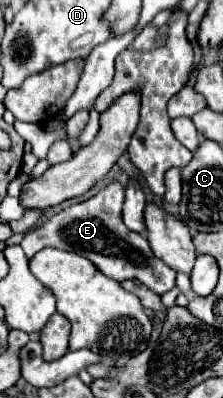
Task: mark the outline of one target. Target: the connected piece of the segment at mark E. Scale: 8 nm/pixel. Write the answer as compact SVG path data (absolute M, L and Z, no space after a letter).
M115 180L101 188L93 198L73 204L59 214L45 220L39 228L33 228L25 234L21 248L27 258L33 258L39 250L51 246L67 252L75 252L87 260L91 260L103 274L113 280L127 280L137 278L155 294L165 294L175 288L175 270L167 268L151 250L147 238L123 226L121 220L121 206L125 200L123 186Z

